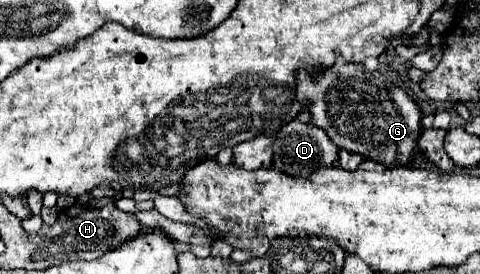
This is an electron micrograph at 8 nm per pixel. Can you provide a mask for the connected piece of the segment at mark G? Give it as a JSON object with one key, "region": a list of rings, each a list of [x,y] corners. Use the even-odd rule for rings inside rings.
{"region":[[[338,59],[334,67],[310,75],[310,71],[298,71],[296,99],[310,111],[310,123],[322,127],[338,149],[354,151],[364,159],[382,163],[388,169],[410,167],[418,153],[418,135],[422,135],[422,111],[420,105],[408,97],[408,93],[382,81],[378,71],[368,71],[362,63],[346,63]]]}

